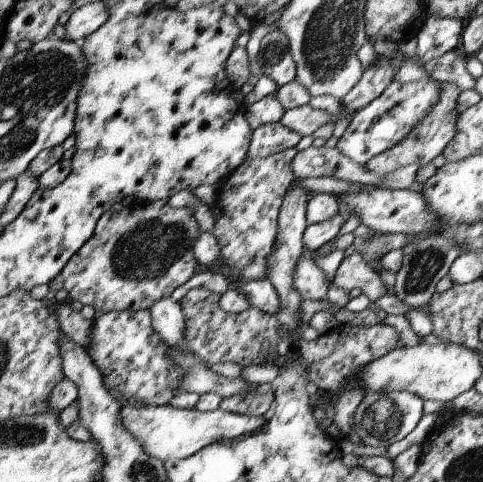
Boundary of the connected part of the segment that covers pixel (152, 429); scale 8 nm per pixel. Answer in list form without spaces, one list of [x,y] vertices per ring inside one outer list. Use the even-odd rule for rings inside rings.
[[[121,406],[119,410],[121,426],[141,444],[143,452],[149,458],[157,458],[161,462],[181,462],[201,448],[215,444],[215,442],[231,442],[239,440],[243,434],[251,434],[263,426],[265,418],[249,418],[239,414],[229,414],[223,410],[213,412],[197,412],[167,406]]]

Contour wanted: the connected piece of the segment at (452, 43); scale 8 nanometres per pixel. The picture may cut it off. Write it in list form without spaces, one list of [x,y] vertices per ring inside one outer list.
[[[427,18],[421,32],[415,38],[417,40],[415,54],[419,56],[419,62],[433,64],[445,52],[455,50],[461,34],[463,34],[463,20]]]

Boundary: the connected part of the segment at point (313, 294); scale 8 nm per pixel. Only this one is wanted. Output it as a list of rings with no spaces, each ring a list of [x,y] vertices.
[[[301,256],[293,270],[293,288],[301,294],[301,300],[325,300],[329,280],[309,256]]]

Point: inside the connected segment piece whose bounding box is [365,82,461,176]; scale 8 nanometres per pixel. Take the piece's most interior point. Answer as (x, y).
(426, 141)

